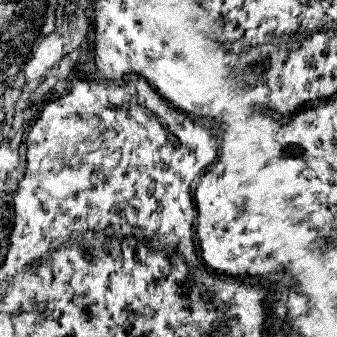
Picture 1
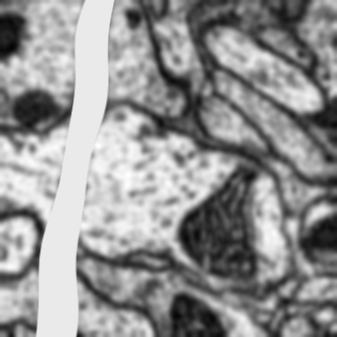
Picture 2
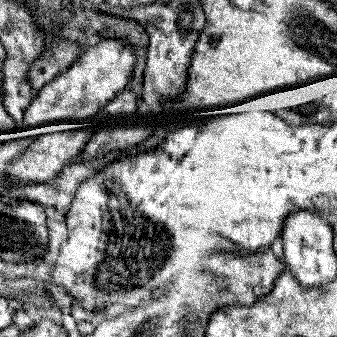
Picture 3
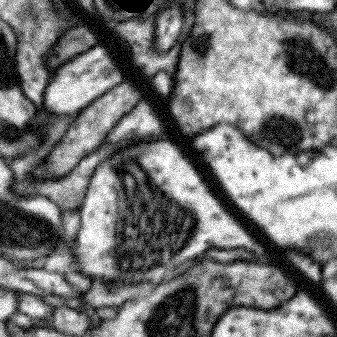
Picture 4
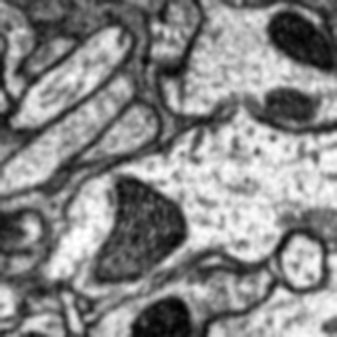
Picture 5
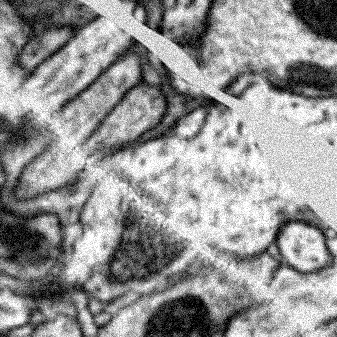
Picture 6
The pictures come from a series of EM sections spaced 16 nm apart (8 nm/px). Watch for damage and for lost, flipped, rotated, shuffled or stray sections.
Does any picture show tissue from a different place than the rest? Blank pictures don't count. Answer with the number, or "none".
1

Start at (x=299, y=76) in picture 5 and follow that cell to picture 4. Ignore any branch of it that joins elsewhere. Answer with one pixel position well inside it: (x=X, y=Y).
(x=278, y=76)

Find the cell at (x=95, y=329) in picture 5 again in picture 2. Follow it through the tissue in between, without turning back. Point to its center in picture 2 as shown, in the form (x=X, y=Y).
(x=191, y=327)

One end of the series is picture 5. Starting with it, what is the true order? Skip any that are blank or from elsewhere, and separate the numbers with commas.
5, 6, 3, 2, 4

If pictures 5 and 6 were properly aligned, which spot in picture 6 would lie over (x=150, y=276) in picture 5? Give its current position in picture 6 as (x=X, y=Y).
(x=161, y=278)

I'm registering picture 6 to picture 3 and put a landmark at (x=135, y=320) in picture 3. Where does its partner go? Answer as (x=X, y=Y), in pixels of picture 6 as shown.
(x=153, y=304)

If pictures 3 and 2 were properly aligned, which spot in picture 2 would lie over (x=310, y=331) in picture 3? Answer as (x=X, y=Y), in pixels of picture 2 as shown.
(x=9, y=317)

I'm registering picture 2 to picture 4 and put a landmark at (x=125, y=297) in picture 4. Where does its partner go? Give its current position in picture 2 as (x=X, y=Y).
(x=246, y=301)

